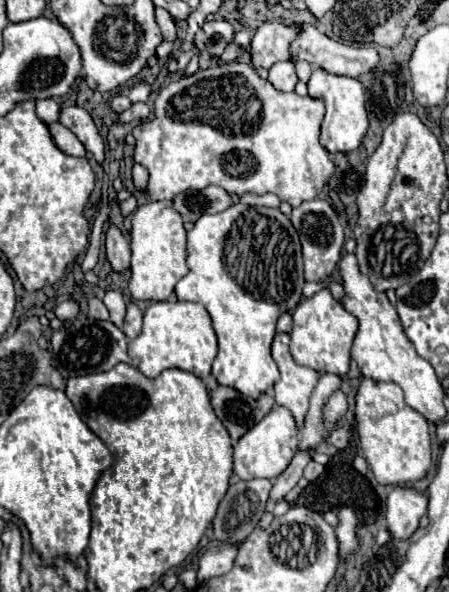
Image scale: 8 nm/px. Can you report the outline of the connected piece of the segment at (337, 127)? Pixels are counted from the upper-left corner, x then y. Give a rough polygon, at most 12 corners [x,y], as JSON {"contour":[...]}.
{"contour":[[315,68],[309,96],[327,108],[321,146],[355,150],[367,132],[363,84]]}

